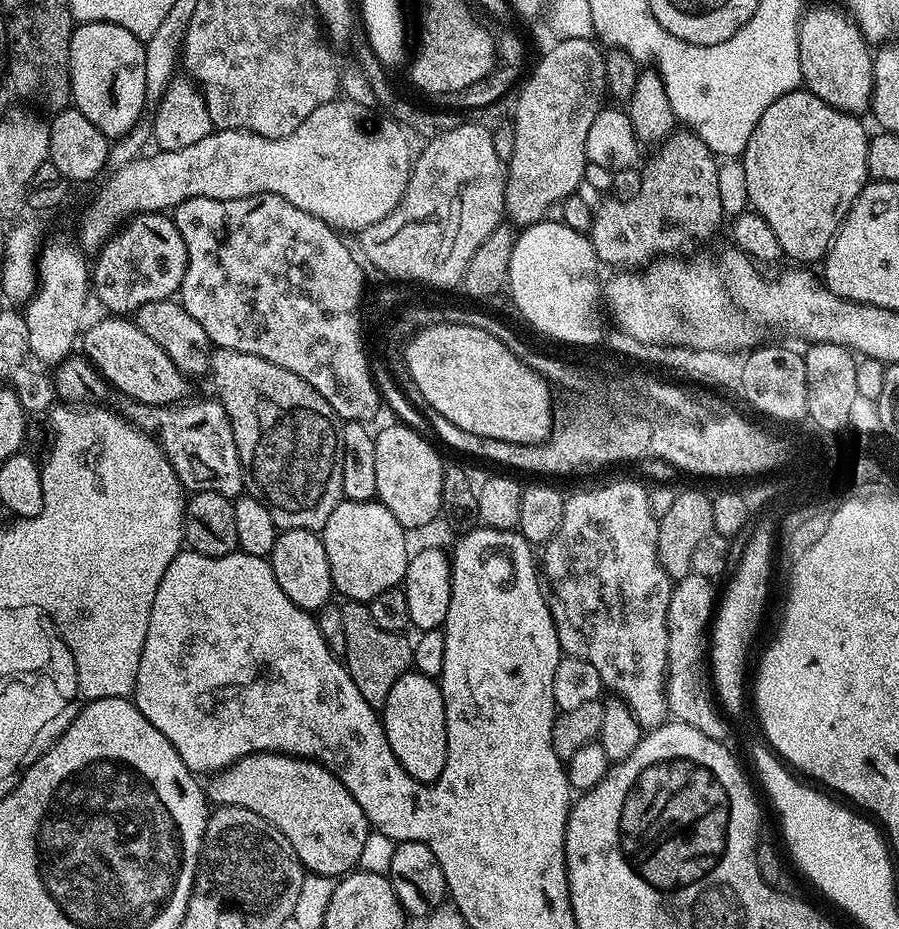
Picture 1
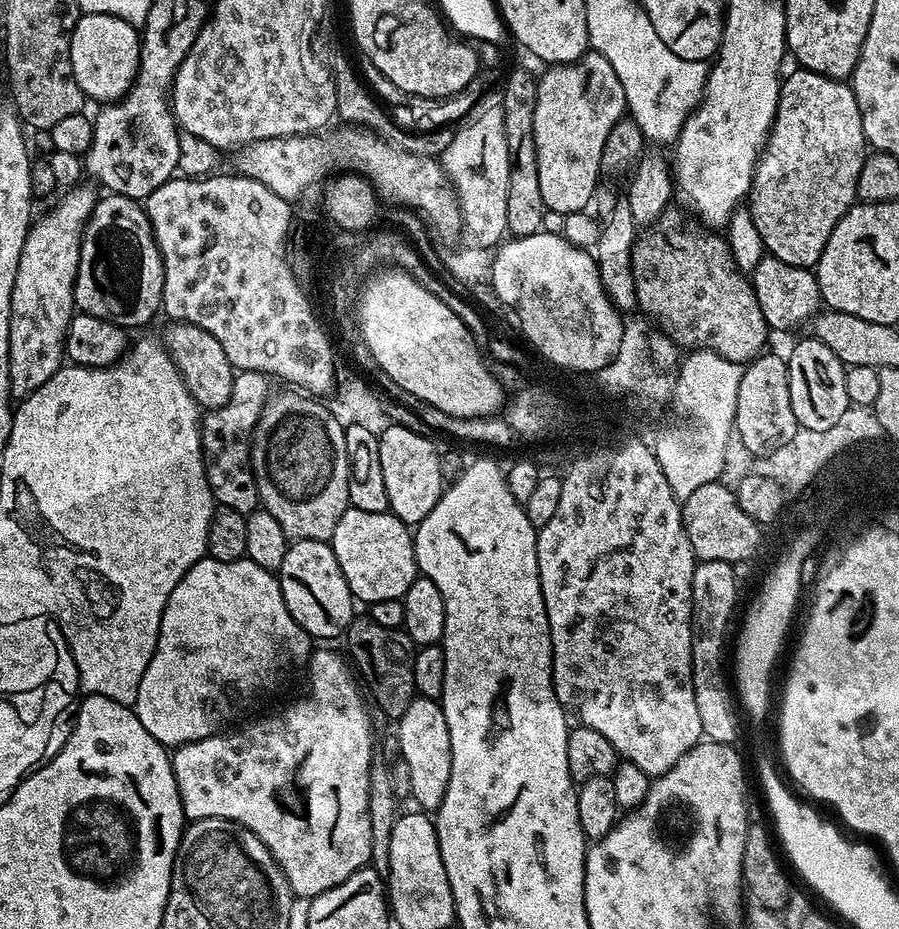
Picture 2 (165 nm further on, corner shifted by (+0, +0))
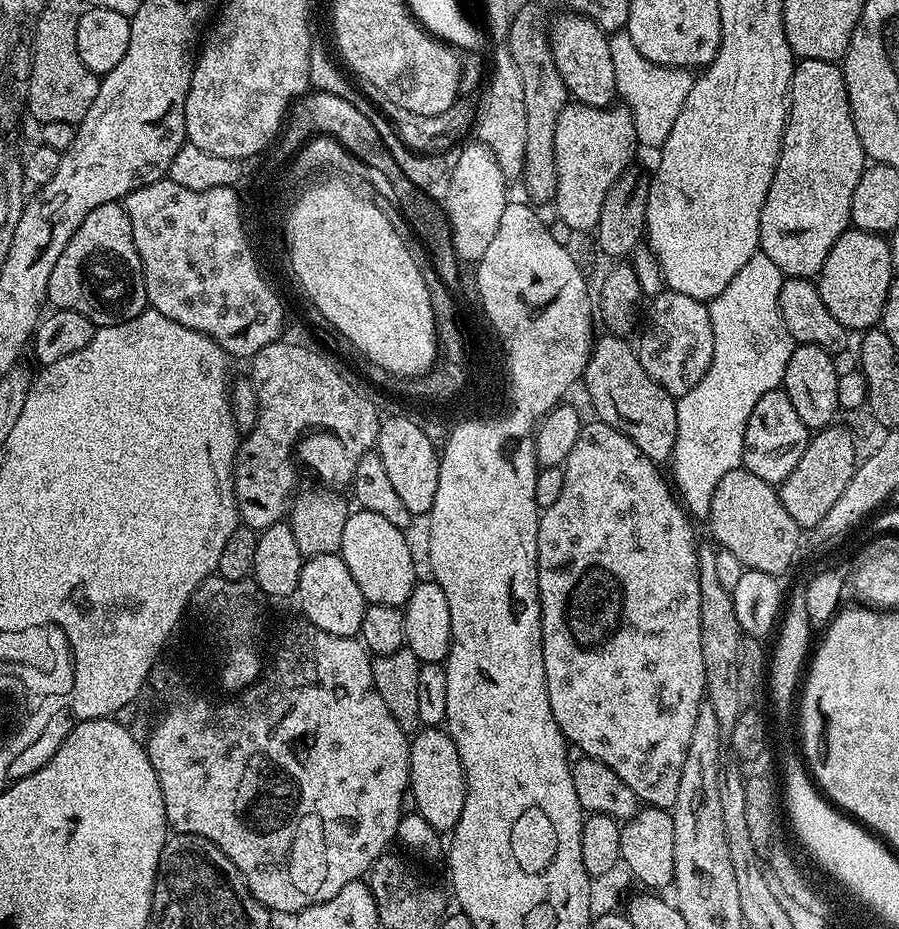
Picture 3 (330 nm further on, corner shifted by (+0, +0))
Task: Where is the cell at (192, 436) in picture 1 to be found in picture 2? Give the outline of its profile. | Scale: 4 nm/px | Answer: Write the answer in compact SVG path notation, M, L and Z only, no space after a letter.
M237 371L232 378L232 396L226 406L203 413L200 437L204 447L204 465L217 505L242 513L257 511L256 479L252 473L252 431L270 395L269 377L263 372Z

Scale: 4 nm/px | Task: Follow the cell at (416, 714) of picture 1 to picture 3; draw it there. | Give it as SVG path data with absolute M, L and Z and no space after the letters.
M424 726L411 737L408 746L408 783L410 800L416 803L415 811L426 820L436 833L448 834L462 814L466 802L466 782L462 770L462 758L458 758L458 746L454 746L452 737L440 726Z

